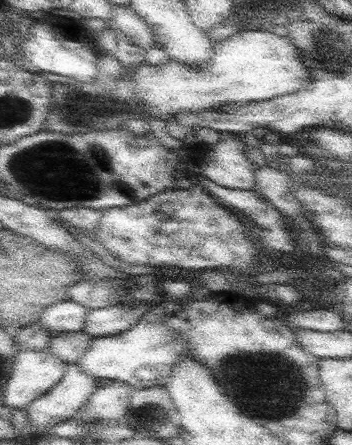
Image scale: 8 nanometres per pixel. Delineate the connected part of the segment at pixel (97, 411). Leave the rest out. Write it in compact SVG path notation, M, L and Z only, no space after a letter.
M122 381L101 386L83 406L83 420L103 420L104 423L116 423L127 414L132 398L133 386Z

